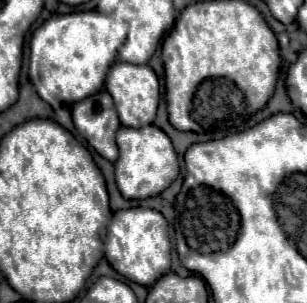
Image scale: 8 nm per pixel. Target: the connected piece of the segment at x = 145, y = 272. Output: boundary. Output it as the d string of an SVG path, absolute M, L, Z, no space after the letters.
M132 207L116 211L106 235L106 259L108 263L126 279L152 287L164 273L170 271L170 239L168 239L168 221L160 211Z

